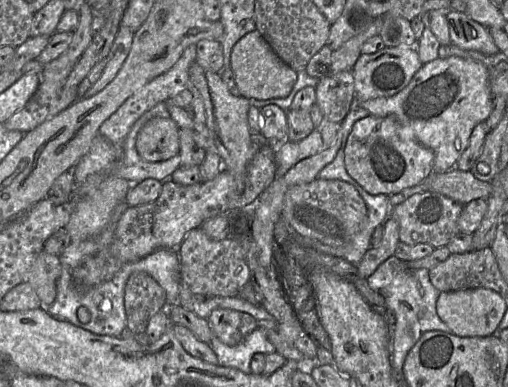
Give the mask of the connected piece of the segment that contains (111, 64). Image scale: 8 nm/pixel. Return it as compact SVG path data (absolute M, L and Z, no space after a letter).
M120 24L107 56L107 64L99 80L81 98L89 98L103 90L117 75L130 51L133 34L127 26Z

